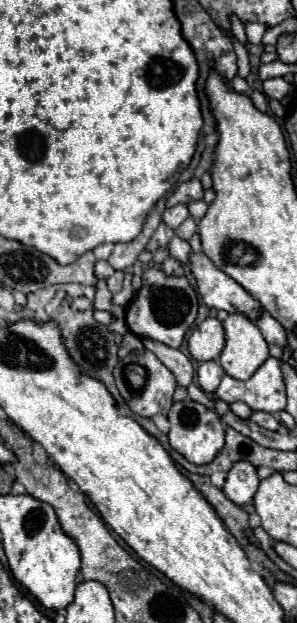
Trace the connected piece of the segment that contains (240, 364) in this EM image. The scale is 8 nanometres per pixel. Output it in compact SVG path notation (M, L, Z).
M240 313L228 315L224 321L224 331L226 347L222 349L220 365L230 377L246 381L270 357L268 343L260 329Z

